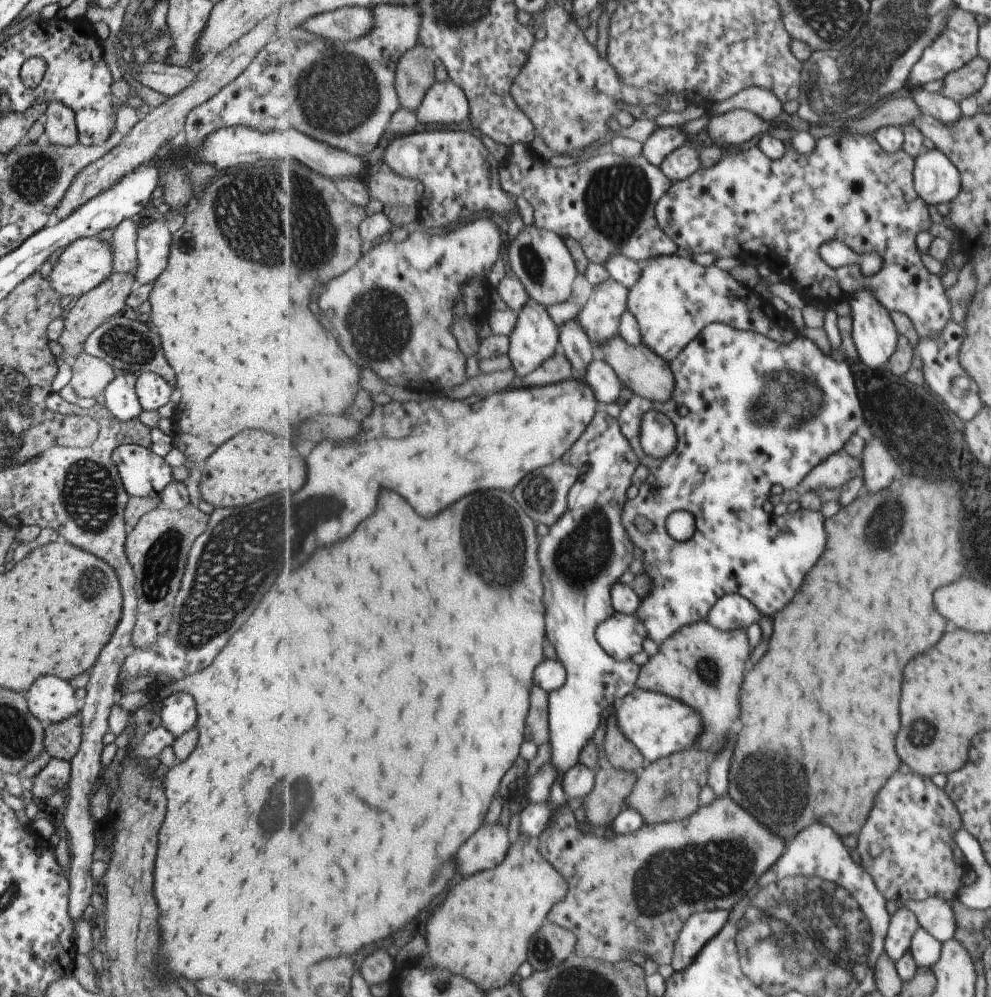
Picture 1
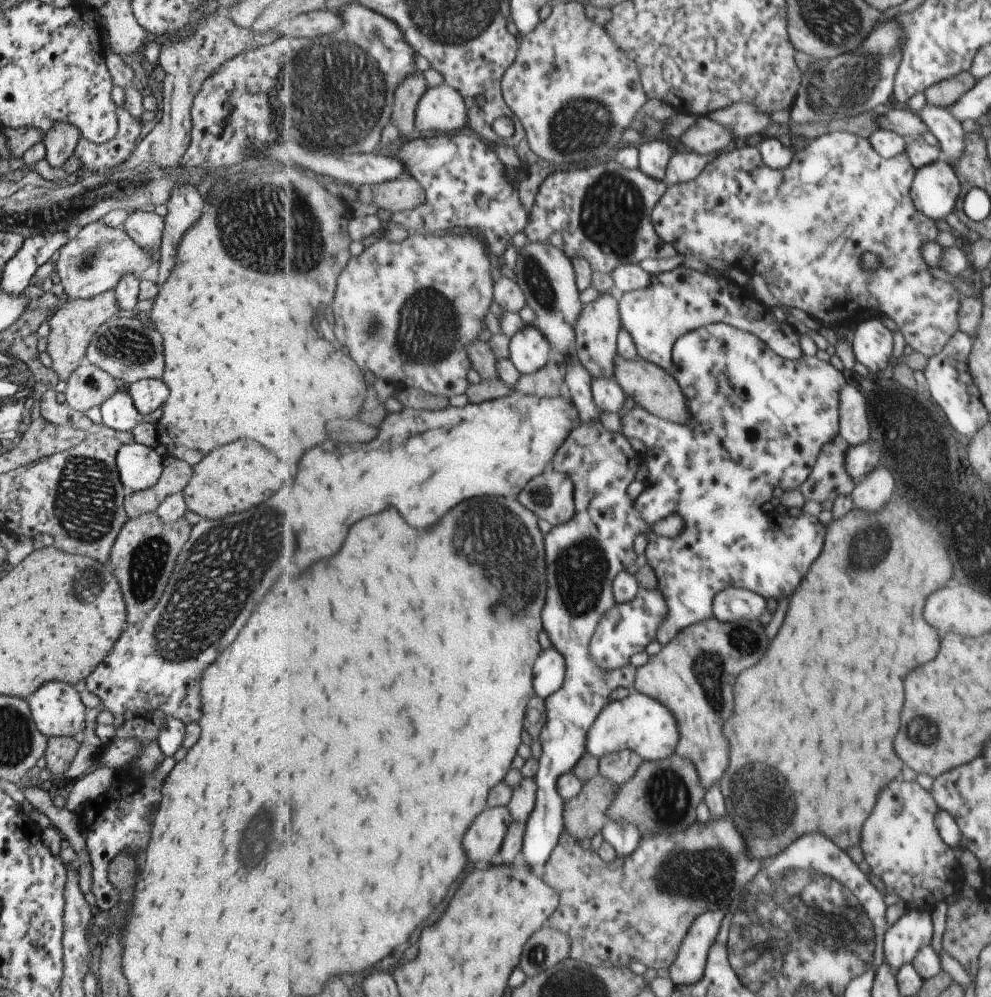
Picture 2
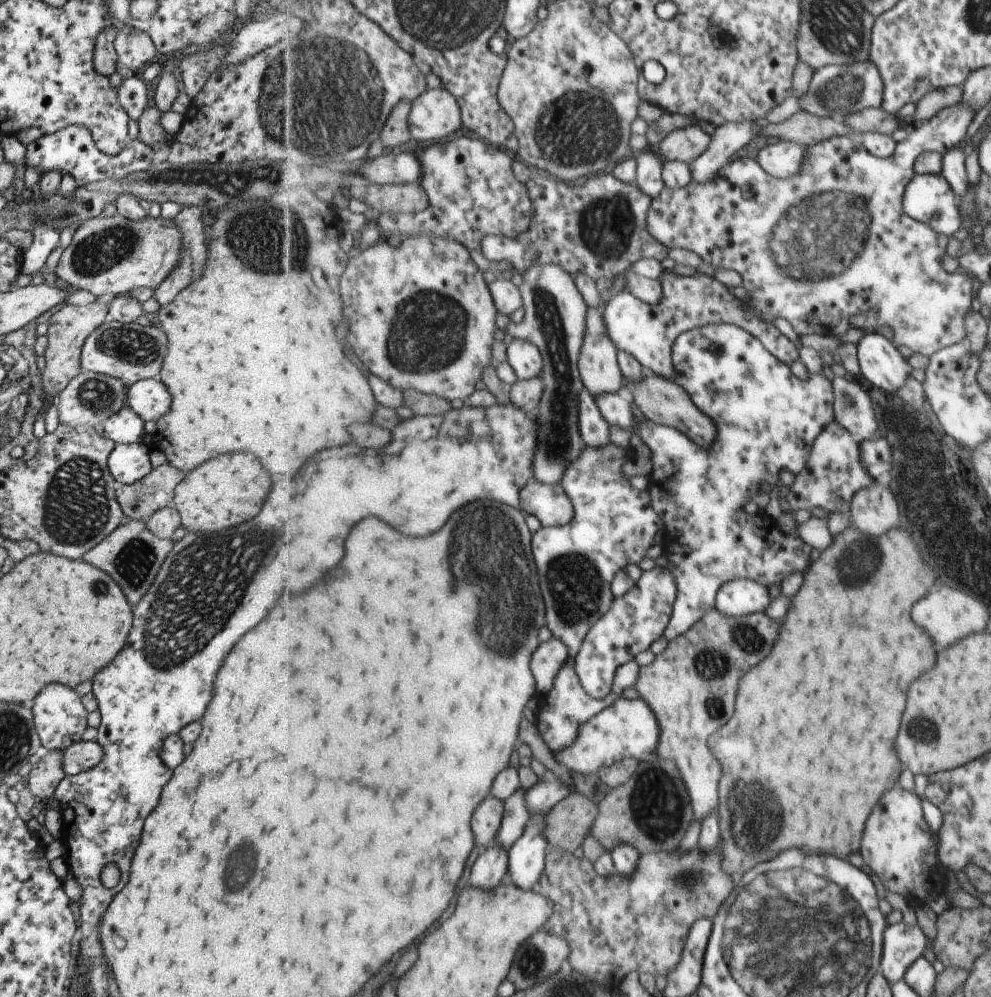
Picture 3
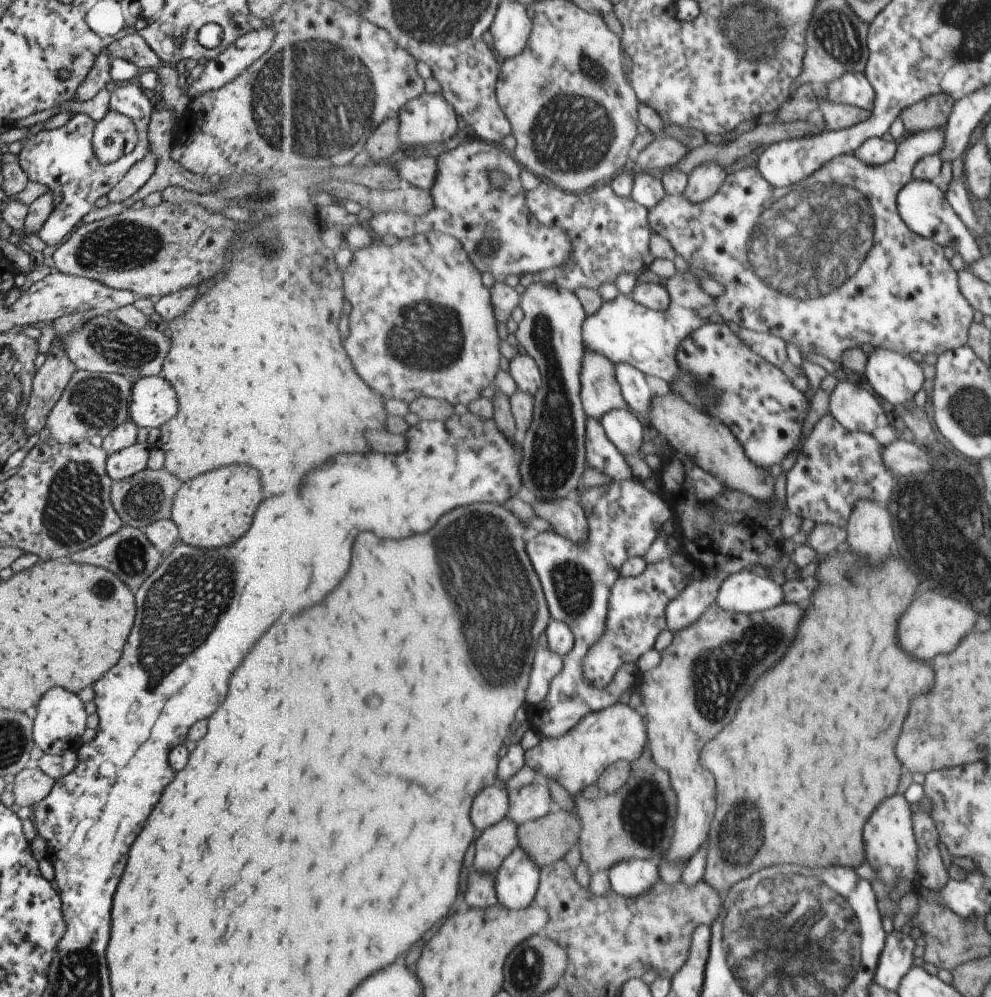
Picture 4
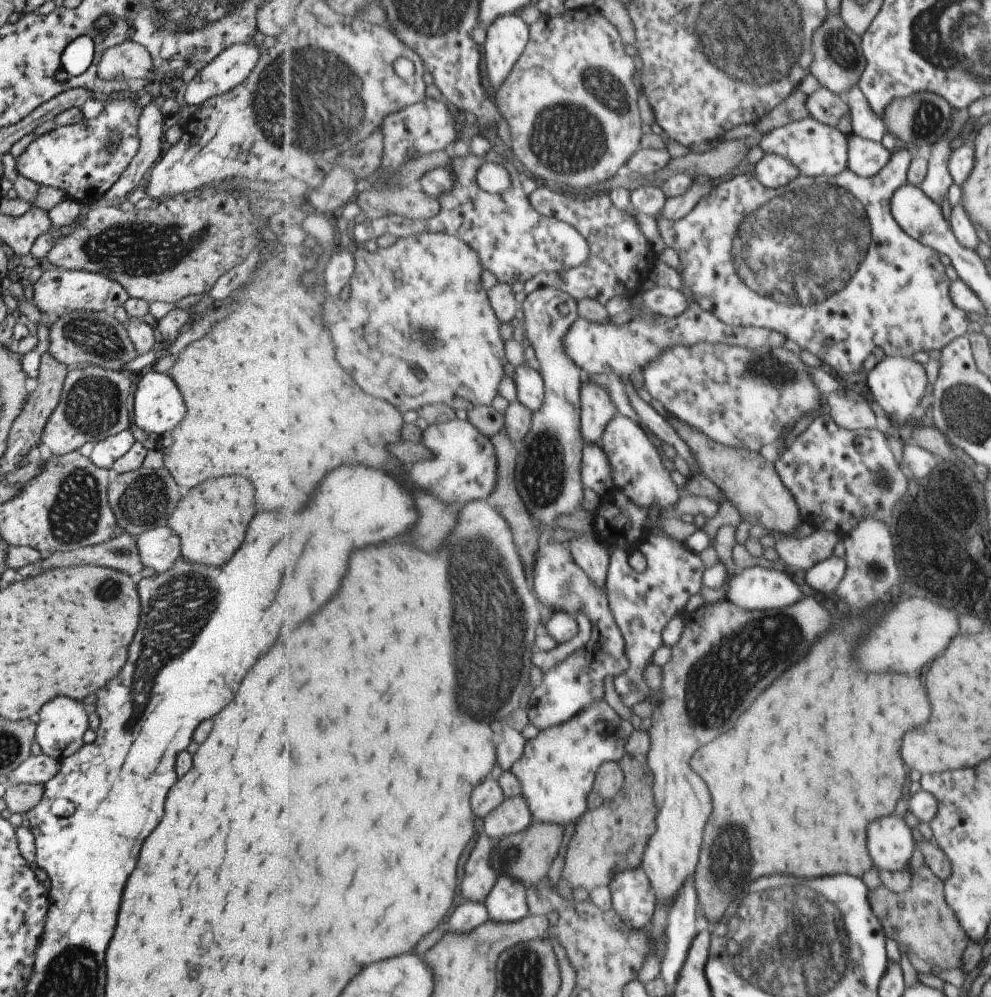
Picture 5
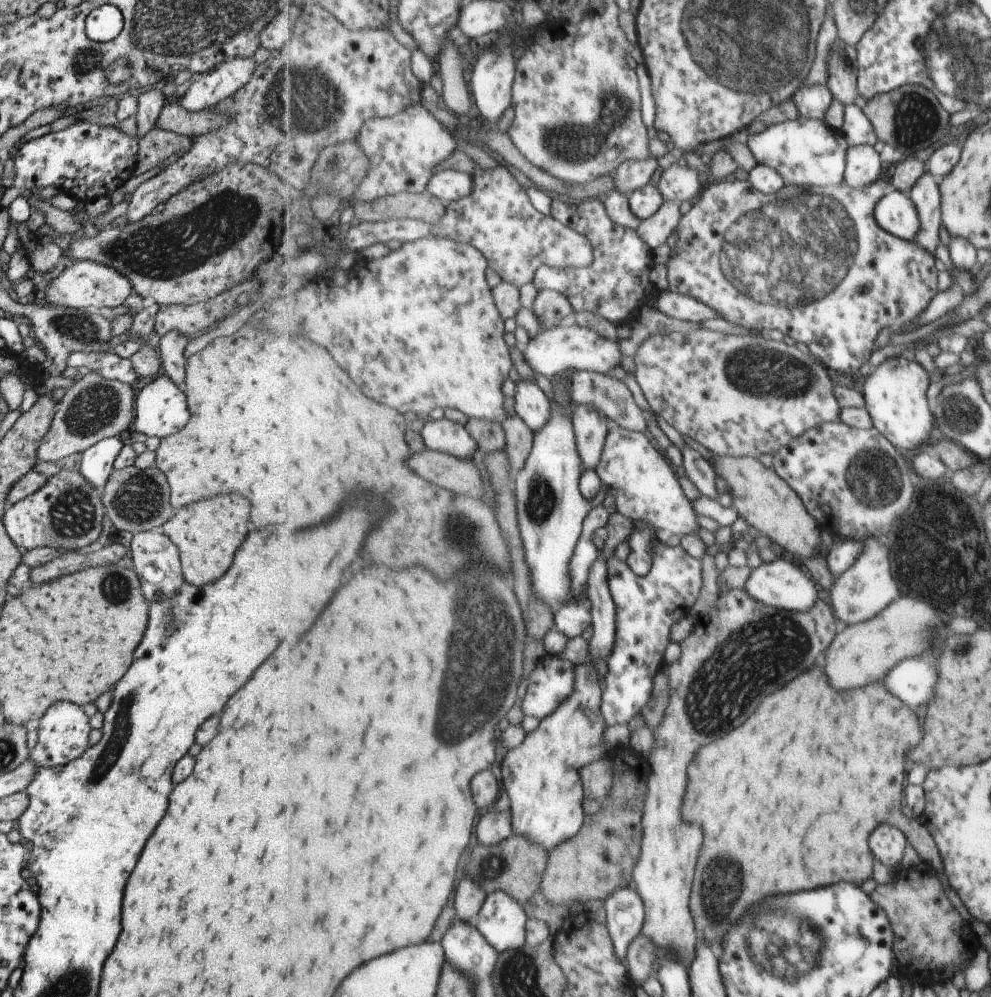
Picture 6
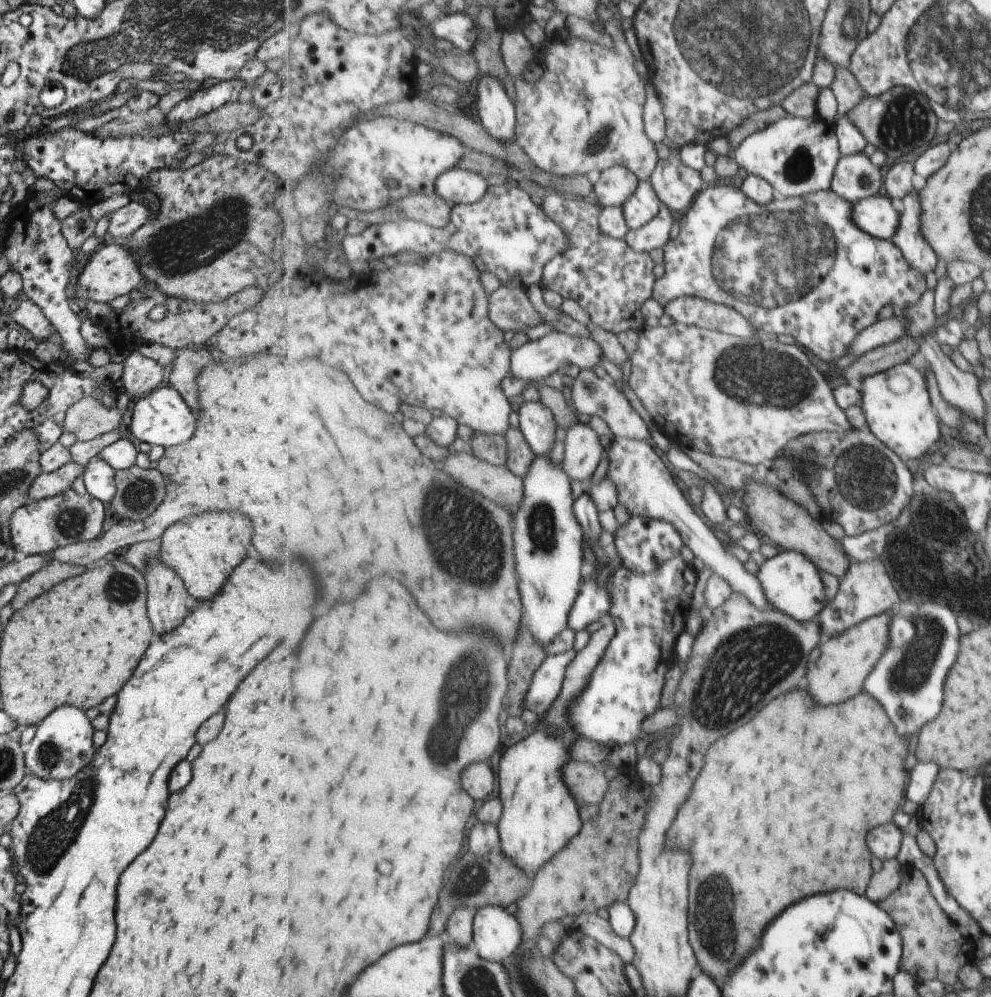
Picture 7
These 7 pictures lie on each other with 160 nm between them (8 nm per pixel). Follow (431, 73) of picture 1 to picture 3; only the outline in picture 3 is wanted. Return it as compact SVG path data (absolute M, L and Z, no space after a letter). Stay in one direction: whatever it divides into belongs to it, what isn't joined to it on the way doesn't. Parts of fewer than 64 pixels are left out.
M401 101L388 118L382 132L381 140L387 150L395 151L401 144L407 144L412 138L409 126L409 115L414 101Z

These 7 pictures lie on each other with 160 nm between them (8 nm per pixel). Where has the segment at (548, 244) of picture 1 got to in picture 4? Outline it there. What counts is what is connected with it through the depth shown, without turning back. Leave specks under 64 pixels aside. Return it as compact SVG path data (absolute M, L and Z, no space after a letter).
M544 282L529 285L520 307L524 318L515 336L539 365L542 383L534 398L533 424L526 433L519 474L524 494L531 498L575 496L587 464L586 425L589 416L582 401L582 366L586 356L584 328L587 311L572 290Z

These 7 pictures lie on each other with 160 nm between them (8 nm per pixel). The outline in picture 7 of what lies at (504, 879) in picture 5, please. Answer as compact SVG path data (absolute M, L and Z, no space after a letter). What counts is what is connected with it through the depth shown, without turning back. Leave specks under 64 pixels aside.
M501 905L478 909L474 920L474 946L488 961L507 962L521 948L524 940L522 923Z

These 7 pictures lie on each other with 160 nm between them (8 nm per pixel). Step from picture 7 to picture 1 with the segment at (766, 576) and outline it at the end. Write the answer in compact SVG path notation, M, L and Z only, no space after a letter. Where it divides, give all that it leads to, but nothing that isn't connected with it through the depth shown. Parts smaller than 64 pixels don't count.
M731 593L717 601L707 622L722 631L748 630L752 624L759 622L762 615L754 602L741 594Z

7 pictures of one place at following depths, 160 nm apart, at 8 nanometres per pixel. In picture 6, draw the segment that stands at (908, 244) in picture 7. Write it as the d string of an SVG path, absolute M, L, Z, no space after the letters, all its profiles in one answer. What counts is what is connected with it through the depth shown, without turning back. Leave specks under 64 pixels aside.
M925 171L923 176L910 192L910 197L917 205L922 222L921 232L914 239L918 245L934 253L941 240L942 222L942 192L940 182L931 171Z

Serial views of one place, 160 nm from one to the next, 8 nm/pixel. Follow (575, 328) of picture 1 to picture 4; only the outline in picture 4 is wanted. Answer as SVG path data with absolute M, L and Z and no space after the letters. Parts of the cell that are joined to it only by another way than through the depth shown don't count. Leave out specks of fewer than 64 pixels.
M589 418L586 425L587 464L613 482L632 480L633 470L625 456L609 440L602 419Z

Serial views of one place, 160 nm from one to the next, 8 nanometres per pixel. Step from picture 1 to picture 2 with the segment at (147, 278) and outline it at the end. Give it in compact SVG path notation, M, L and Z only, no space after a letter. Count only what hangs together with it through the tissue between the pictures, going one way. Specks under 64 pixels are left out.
M129 211L121 228L129 238L148 255L158 258L160 240L164 227L164 217L152 212Z

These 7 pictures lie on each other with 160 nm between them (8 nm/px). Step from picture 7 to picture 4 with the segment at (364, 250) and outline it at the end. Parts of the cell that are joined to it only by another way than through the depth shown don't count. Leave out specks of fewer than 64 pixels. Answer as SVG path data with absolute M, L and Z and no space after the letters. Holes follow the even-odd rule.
M482 139L472 142L465 141L437 156L438 171L435 184L431 190L434 196L434 209L424 217L416 217L397 211L388 211L383 214L376 214L369 221L369 229L372 236L379 240L387 238L387 234L393 234L399 239L406 239L418 234L425 234L433 230L455 235L466 251L470 254L475 266L482 272L490 272L496 281L503 282L511 274L537 273L539 271L555 268L569 261L574 253L574 244L567 231L559 227L544 225L535 218L534 210L527 202L527 190L523 189L523 169L525 168L511 156L509 150L501 145L488 143ZM495 171L503 171L508 176L508 183L504 187L498 187L491 178ZM487 239L495 239L500 242L493 257L487 257L480 250L481 242Z

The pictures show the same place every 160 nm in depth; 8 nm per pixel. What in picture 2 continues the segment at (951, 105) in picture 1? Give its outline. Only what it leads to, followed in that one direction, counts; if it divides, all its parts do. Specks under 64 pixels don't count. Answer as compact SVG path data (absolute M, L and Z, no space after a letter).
M926 103L919 115L927 123L930 132L937 138L943 157L952 168L952 164L960 157L964 132L960 122L950 110L949 106L942 107Z

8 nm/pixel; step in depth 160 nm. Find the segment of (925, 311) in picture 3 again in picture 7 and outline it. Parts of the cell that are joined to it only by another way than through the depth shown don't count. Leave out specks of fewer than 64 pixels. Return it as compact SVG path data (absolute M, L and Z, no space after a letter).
M717 180L709 184L707 190L702 190L694 200L690 208L678 216L680 231L679 234L671 239L663 248L665 274L654 284L653 298L664 308L671 301L682 296L699 297L716 303L729 305L738 310L745 318L748 318L756 328L769 334L781 334L781 336L793 336L796 343L804 346L817 359L827 363L835 363L835 360L843 358L848 354L854 340L861 336L865 329L869 329L879 320L879 312L887 306L892 305L898 312L903 311L911 305L917 305L928 291L927 276L923 271L917 270L903 254L903 251L891 240L882 239L866 233L860 229L854 221L854 206L850 200L838 195L835 191L829 189L823 192L811 194L810 197L780 197L775 204L767 206L758 205L744 190L739 186Z

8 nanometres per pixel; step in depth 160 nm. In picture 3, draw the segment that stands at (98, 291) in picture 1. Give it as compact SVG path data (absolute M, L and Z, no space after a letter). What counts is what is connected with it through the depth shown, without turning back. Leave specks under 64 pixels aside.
M96 299L85 306L75 306L63 303L61 308L53 312L46 321L47 344L44 350L45 367L40 370L40 384L42 386L42 398L46 396L57 396L60 390L73 378L77 376L80 368L80 350L83 341L95 328L103 323L106 318L109 304L103 299Z

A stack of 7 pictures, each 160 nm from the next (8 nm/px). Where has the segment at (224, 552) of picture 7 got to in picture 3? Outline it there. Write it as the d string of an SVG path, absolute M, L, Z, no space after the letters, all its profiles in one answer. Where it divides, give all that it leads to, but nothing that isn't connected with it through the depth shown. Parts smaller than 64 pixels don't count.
M219 454L211 462L203 462L184 473L181 482L174 488L172 504L180 516L180 526L191 532L217 532L253 518L267 492L269 474L253 454Z

